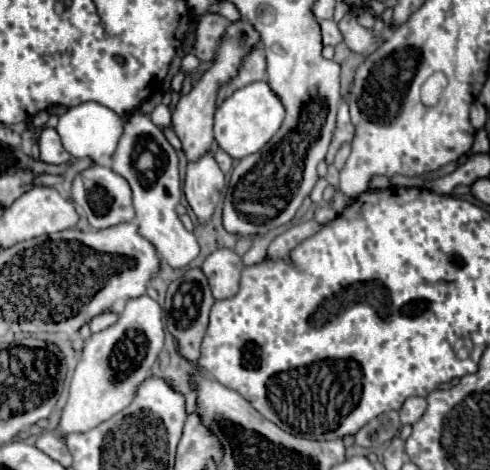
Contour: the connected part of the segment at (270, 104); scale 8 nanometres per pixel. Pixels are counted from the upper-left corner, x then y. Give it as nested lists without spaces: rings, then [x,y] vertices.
[[[254,81],[246,87],[236,89],[218,109],[214,119],[214,135],[218,145],[234,159],[242,159],[246,155],[252,155],[254,151],[260,151],[272,135],[278,131],[284,119],[284,107],[278,99],[278,95],[270,89],[266,81]]]

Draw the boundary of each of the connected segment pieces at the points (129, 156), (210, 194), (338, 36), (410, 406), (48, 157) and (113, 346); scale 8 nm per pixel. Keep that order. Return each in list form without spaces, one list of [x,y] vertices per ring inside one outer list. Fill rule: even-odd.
[[[134,111],[126,117],[124,135],[112,155],[112,171],[124,177],[132,189],[138,233],[156,247],[160,257],[170,267],[182,269],[190,261],[194,261],[200,251],[198,241],[190,231],[184,229],[176,213],[176,207],[182,197],[176,149],[168,143],[164,131],[156,127],[152,119],[142,111]]]
[[[208,151],[198,161],[190,161],[184,177],[184,195],[204,223],[214,213],[214,207],[220,199],[224,187],[224,173],[220,171],[214,155]]]
[[[320,21],[320,27],[322,27],[322,39],[324,39],[324,45],[338,45],[342,43],[342,33],[338,27],[332,27],[334,23],[332,21]]]
[[[410,397],[406,399],[406,403],[400,409],[400,419],[404,425],[412,425],[416,423],[426,411],[426,399],[424,397]]]
[[[44,127],[40,133],[40,159],[46,163],[66,163],[70,159],[70,153],[62,147],[60,135],[52,127]]]
[[[148,295],[128,301],[120,319],[112,327],[92,335],[92,339],[86,341],[80,363],[70,383],[68,403],[62,409],[62,417],[58,423],[62,435],[90,431],[98,423],[110,419],[112,415],[128,407],[134,399],[138,383],[150,377],[150,369],[158,353],[162,351],[162,345],[164,327],[160,305]]]

